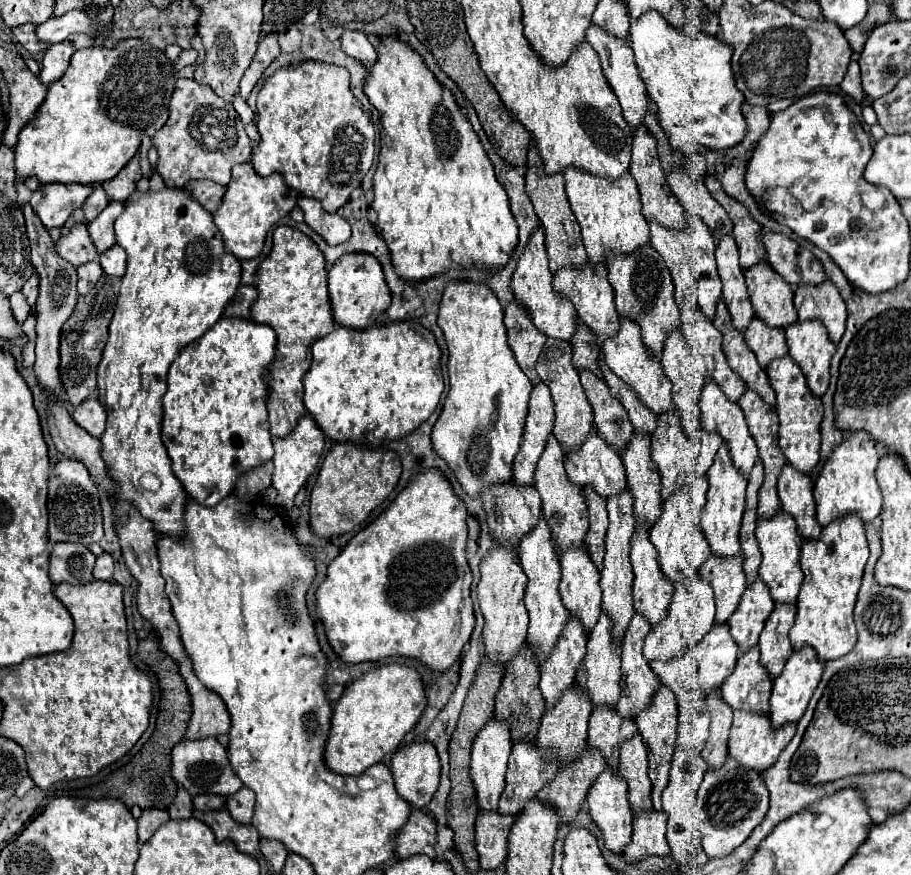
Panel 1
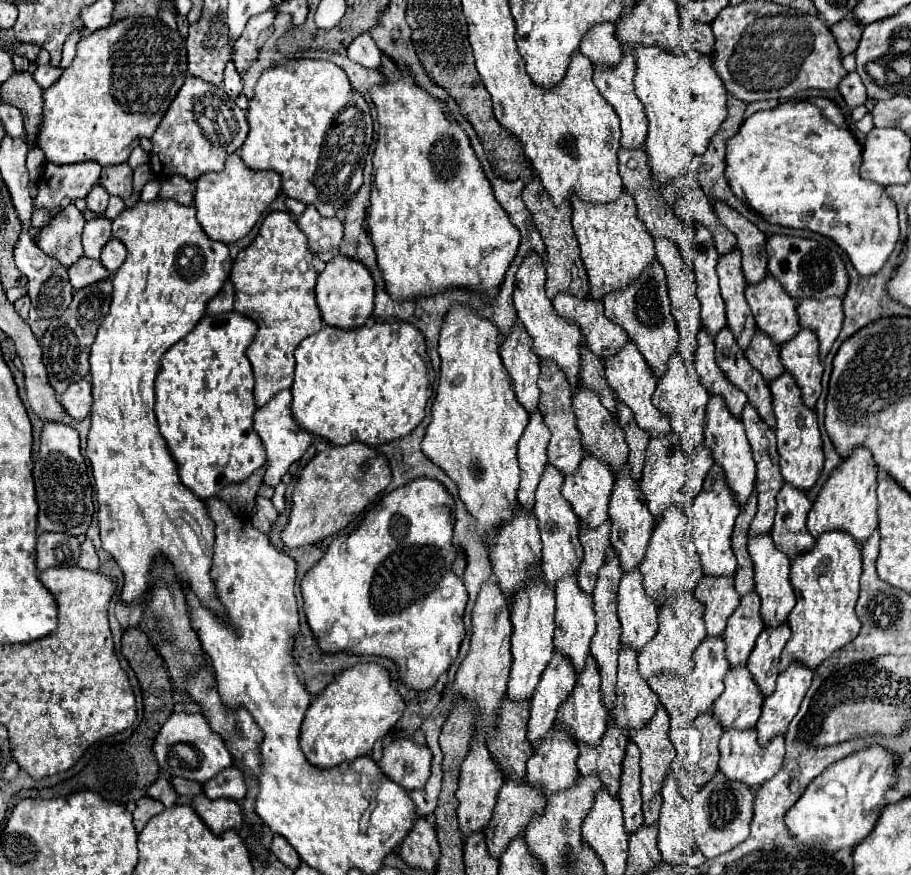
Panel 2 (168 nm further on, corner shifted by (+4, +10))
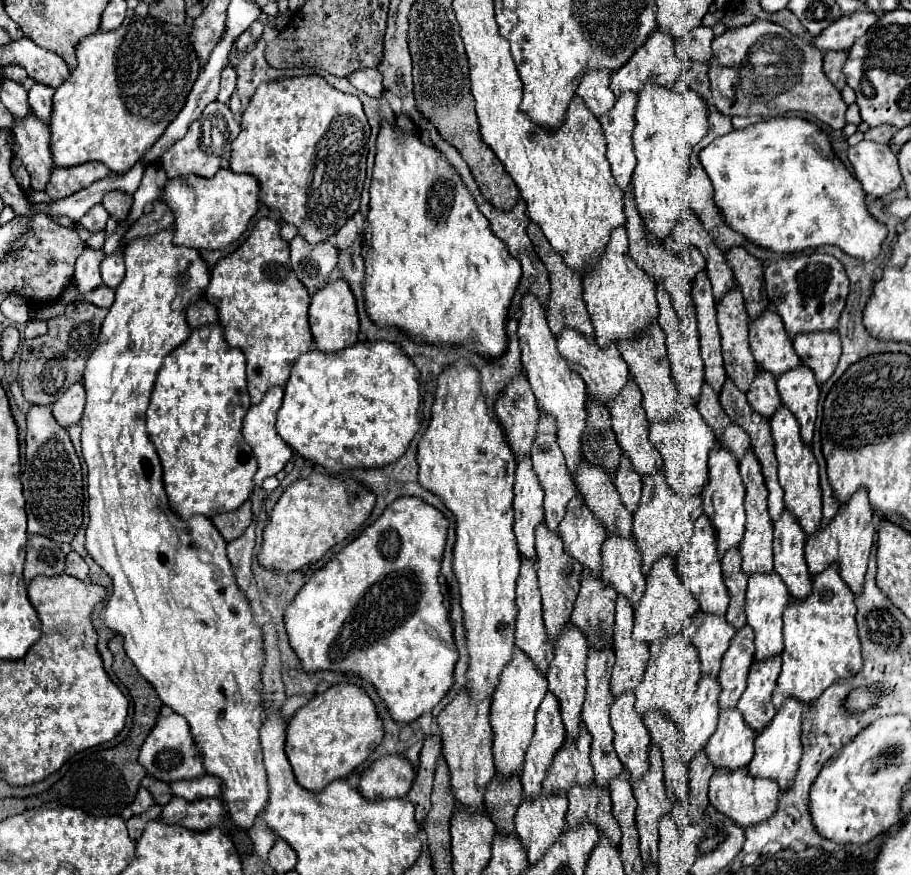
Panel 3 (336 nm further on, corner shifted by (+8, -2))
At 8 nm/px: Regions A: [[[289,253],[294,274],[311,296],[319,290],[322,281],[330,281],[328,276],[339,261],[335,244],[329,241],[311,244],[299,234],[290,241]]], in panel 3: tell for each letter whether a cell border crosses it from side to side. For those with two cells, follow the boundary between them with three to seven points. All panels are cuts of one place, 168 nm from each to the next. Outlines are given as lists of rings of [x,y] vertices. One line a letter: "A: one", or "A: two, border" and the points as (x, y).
A: one

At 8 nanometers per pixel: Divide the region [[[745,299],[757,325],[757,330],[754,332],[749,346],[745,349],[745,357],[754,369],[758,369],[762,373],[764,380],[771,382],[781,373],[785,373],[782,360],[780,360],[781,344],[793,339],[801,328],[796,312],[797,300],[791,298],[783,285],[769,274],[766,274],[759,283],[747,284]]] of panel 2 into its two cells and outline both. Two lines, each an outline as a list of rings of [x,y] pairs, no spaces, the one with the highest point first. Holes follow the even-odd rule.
[[[766,274],[759,283],[747,284],[745,299],[757,330],[770,336],[778,346],[789,342],[800,331],[797,300],[787,294],[774,276]]]
[[[756,330],[749,346],[745,349],[745,357],[754,369],[758,369],[763,379],[771,382],[781,373],[785,373],[780,360],[780,346],[766,333]]]

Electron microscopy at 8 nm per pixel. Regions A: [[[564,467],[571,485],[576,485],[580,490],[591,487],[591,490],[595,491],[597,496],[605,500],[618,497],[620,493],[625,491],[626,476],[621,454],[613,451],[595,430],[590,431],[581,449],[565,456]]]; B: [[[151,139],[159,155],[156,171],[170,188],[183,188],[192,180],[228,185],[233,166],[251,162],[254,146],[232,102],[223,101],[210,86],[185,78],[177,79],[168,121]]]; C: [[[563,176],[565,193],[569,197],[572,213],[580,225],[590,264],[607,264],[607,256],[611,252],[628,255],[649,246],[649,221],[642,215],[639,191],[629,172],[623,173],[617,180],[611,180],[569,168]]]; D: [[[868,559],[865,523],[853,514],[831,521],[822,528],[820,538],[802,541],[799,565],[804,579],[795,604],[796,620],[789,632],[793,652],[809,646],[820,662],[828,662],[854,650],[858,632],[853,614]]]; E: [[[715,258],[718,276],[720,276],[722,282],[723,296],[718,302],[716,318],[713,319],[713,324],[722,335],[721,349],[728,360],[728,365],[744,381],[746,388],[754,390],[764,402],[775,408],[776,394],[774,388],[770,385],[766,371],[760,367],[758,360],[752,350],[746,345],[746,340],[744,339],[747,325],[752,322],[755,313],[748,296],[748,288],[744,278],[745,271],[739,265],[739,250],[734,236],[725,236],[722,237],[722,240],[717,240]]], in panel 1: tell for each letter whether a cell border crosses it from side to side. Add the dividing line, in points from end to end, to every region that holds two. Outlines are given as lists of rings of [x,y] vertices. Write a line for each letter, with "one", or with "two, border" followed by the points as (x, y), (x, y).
A: one
B: one
C: one
D: one
E: two, border (722, 297), (723, 303), (730, 315), (731, 324), (743, 334)

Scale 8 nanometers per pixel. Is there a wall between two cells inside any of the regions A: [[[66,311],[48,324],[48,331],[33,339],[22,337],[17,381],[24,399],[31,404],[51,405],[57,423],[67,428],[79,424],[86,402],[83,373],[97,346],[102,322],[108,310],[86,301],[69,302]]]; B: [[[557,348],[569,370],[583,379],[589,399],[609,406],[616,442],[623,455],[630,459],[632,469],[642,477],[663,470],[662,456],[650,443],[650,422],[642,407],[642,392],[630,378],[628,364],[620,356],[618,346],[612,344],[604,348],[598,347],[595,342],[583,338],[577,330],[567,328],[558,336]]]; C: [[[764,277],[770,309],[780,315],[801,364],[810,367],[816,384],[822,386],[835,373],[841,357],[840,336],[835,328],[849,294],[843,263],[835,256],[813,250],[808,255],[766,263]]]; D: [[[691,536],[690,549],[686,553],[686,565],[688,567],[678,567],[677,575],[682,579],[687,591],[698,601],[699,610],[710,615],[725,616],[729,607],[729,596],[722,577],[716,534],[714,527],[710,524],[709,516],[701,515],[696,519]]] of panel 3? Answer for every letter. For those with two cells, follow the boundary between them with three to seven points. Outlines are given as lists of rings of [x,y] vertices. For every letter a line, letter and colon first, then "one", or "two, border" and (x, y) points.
A: two, border (82, 382), (74, 382), (51, 406)
B: two, border (629, 377), (619, 392), (608, 405)
C: two, border (834, 330), (801, 332), (792, 339)
D: one

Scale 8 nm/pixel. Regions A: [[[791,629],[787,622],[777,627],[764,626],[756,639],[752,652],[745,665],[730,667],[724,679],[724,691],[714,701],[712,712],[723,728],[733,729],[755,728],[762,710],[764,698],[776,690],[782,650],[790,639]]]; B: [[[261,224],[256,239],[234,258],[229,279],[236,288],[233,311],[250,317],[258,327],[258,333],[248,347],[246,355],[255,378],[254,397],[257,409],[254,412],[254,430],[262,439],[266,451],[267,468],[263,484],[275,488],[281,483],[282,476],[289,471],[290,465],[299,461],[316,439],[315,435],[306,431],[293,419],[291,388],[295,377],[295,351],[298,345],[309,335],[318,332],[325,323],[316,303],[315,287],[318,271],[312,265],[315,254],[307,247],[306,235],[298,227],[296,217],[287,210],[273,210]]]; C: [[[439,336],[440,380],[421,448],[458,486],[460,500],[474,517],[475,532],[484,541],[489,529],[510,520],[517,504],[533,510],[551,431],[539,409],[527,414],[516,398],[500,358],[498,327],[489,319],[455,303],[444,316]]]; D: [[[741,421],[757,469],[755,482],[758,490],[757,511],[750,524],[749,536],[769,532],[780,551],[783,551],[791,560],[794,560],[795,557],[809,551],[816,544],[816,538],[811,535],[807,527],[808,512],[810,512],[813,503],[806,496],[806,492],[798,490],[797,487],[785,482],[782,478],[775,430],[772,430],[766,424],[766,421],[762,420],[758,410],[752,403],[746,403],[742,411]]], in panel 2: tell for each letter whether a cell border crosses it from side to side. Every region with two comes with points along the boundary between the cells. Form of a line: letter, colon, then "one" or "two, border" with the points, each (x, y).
A: two, border (747, 664), (746, 666), (751, 677), (764, 697)
B: two, border (290, 390), (280, 390), (263, 406), (257, 408)
C: two, border (530, 414), (523, 433), (516, 443), (516, 459), (520, 472), (516, 489), (518, 503)
D: two, border (784, 481), (775, 496), (775, 512), (769, 532)

